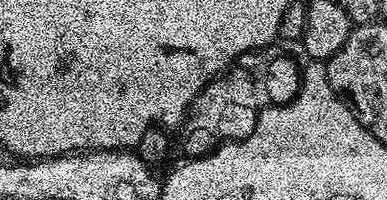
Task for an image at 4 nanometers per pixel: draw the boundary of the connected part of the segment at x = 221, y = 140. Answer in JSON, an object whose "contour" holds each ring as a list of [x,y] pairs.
{"contour":[[[251,52],[240,54],[233,67],[213,78],[196,96],[182,130],[182,146],[190,158],[201,158],[219,144],[239,142],[256,128],[261,110],[270,106],[283,106],[298,95],[302,83],[302,70],[294,58],[286,54]]]}

